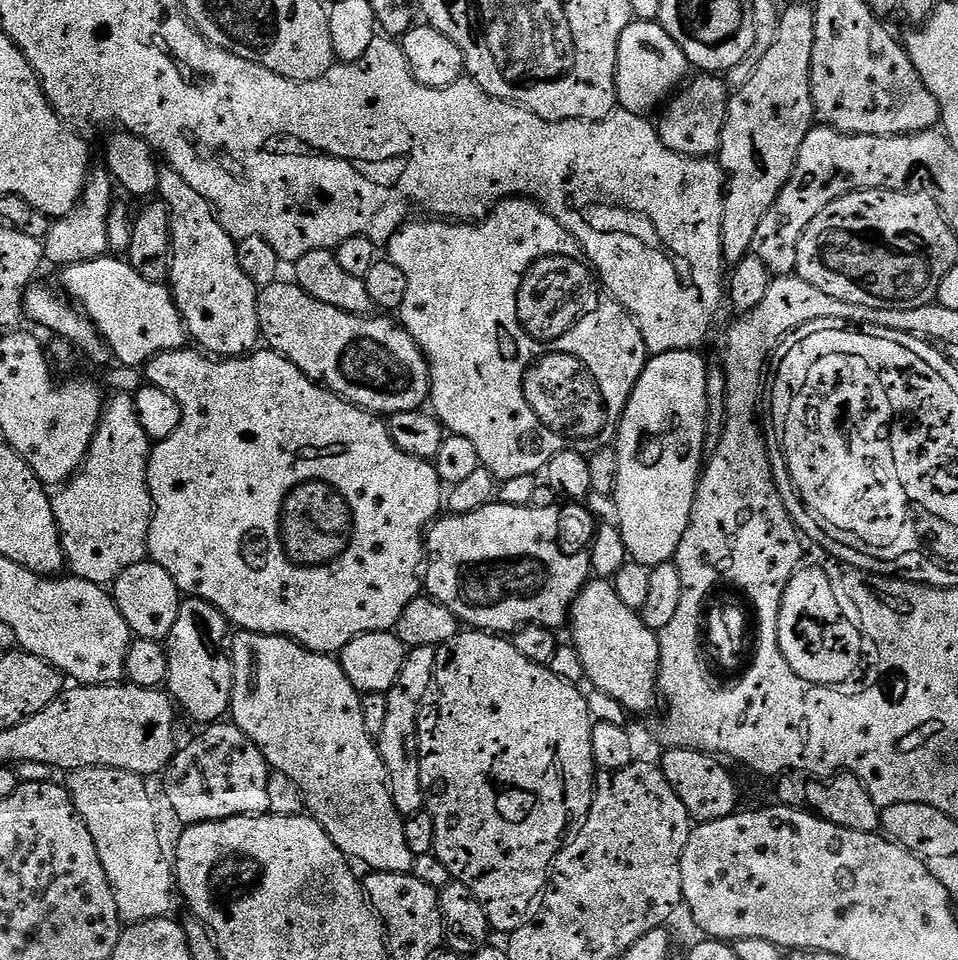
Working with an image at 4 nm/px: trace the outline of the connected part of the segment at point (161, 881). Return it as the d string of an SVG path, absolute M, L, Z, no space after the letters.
M73 768L70 791L94 846L98 846L98 858L102 858L102 870L110 878L114 890L114 902L118 902L118 914L125 925L141 924L147 920L158 920L169 915L174 896L174 868L164 857L164 848L160 845L160 832L156 829L156 808L152 805L152 796L148 793L145 777L135 776L133 772L117 768Z

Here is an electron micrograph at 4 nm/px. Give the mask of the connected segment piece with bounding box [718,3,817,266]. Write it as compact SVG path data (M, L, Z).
M792 4L788 9L785 7L781 11L778 34L770 50L766 50L762 62L758 62L754 74L750 74L747 82L739 85L731 93L728 116L724 120L722 142L718 153L718 163L726 177L726 195L722 214L722 254L725 265L735 266L752 252L754 234L758 234L758 226L762 223L762 218L766 218L766 210L770 210L778 194L782 194L782 186L786 186L786 182L792 176L798 150L802 150L802 142L806 142L806 134L814 127L814 121L817 119L816 107L812 101L812 59L815 37L816 13L813 5Z

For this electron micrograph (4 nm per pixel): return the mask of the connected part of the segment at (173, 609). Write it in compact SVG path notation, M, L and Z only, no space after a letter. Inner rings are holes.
M151 562L130 566L111 585L110 595L122 618L126 618L133 637L167 641L170 630L174 630L174 621L178 619L182 593L165 568Z

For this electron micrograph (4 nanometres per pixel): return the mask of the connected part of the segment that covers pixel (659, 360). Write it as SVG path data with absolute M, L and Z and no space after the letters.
M687 348L686 350L674 350L673 352L657 352L649 359L648 364L642 370L630 398L626 402L626 410L620 419L620 431L616 433L614 447L618 454L618 482L614 493L616 500L616 516L618 527L622 534L622 542L626 542L626 550L631 560L646 566L649 570L659 564L669 563L675 557L678 546L686 534L686 530L692 523L692 507L694 498L700 487L700 474L706 464L706 451L704 439L706 438L706 374L708 373L709 361L700 357L699 351Z

